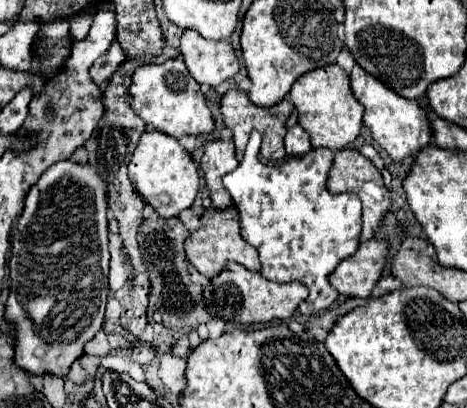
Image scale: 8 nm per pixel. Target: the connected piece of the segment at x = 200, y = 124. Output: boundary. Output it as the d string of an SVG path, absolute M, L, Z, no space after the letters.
M169 59L161 65L141 65L133 75L129 89L129 101L133 111L151 127L167 133L175 139L185 135L207 135L215 131L215 119L207 107L205 95L197 81L189 77L189 71L181 59Z

